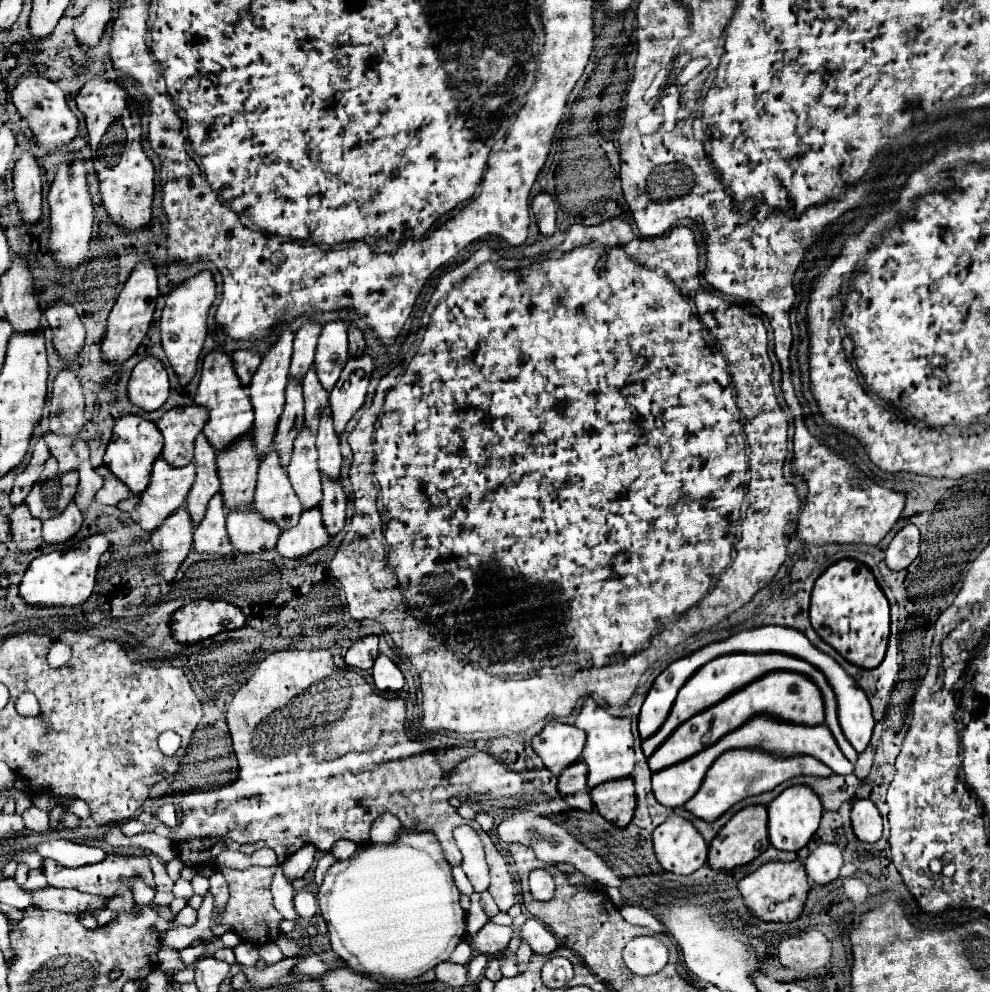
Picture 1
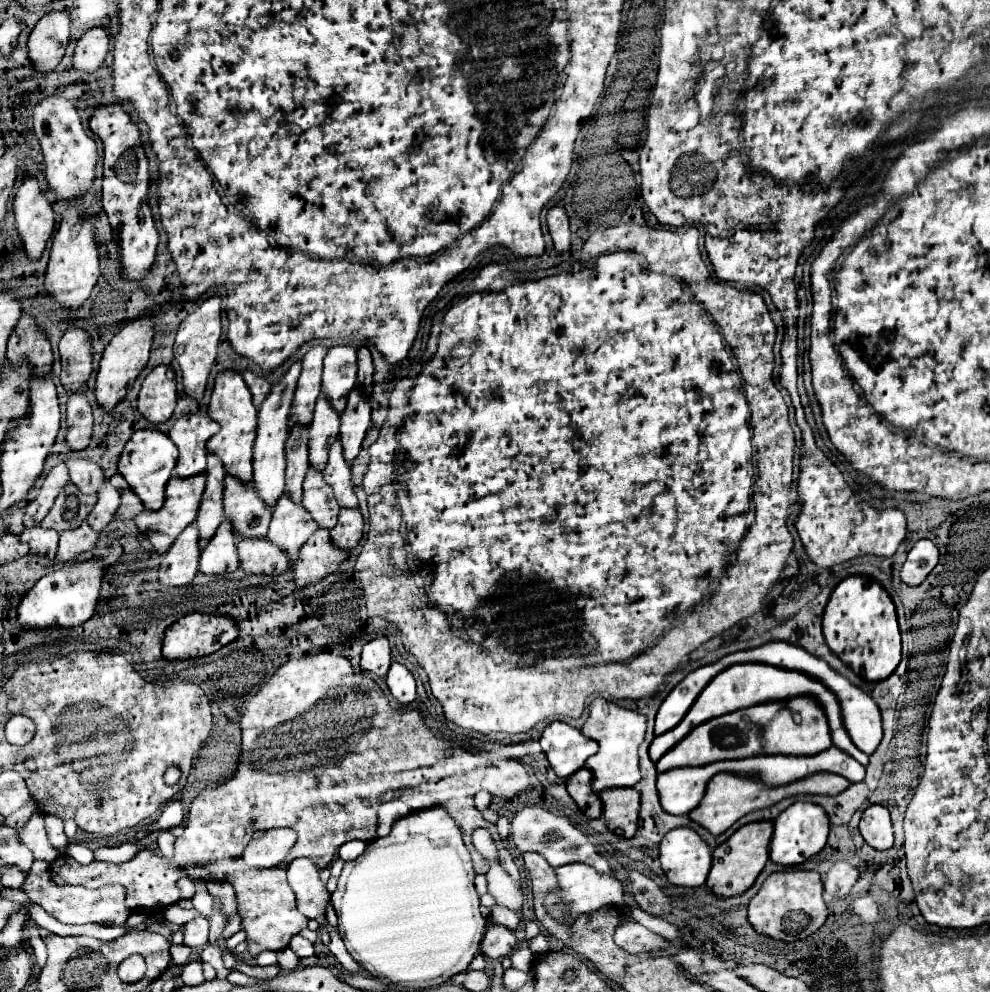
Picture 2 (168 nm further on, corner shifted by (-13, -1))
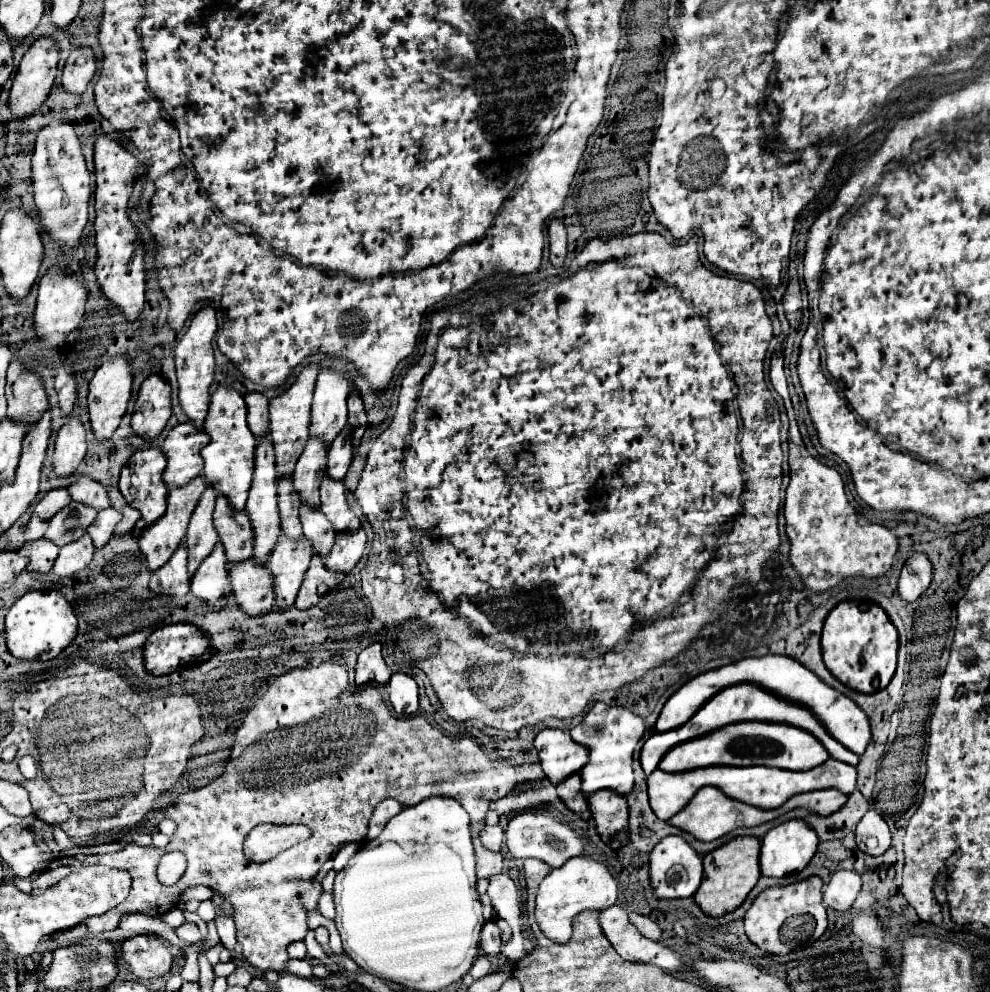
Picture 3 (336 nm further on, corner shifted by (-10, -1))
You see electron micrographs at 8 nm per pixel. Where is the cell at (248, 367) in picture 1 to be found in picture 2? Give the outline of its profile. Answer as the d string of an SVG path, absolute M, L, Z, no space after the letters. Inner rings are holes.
M244 371L242 377L244 377L244 381L246 381L246 385L248 385L248 389L250 389L252 397L254 397L254 405L258 407L266 399L266 395L268 395L268 391L272 387L270 381L266 377L258 377L252 371Z

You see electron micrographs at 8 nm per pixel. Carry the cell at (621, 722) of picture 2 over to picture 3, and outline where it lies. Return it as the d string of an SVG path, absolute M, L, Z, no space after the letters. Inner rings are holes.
M595 703L593 709L583 717L583 721L571 729L575 743L589 747L589 763L579 771L581 791L591 795L601 789L611 789L619 795L627 795L633 789L633 751L643 737L643 719L625 707L609 707L605 703Z

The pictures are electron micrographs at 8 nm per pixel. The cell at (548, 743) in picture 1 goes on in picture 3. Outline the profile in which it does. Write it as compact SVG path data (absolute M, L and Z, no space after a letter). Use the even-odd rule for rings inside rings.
M543 729L537 733L533 745L539 753L539 763L545 777L555 785L569 775L579 773L589 759L589 751L573 743L571 735L561 729Z

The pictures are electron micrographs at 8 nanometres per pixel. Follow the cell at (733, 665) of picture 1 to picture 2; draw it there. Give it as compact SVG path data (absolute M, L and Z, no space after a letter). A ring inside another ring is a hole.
M738 663L732 665L724 671L720 671L706 687L704 691L698 695L698 699L694 701L694 705L690 707L690 711L686 713L686 717L668 733L654 737L652 745L650 745L650 759L656 763L666 751L670 751L678 741L682 741L696 725L702 725L708 719L762 703L762 701L772 701L772 699L788 699L788 695L816 695L816 699L820 699L820 705L824 707L824 711L828 711L828 721L832 727L832 743L836 743L836 747L840 747L842 751L848 751L848 755L852 755L858 763L868 765L868 755L864 751L860 751L848 731L844 729L842 723L842 711L840 711L840 703L836 699L836 695L818 679L802 673L802 671L792 671L792 669L782 669L782 667L772 667L772 665L764 665L764 663Z

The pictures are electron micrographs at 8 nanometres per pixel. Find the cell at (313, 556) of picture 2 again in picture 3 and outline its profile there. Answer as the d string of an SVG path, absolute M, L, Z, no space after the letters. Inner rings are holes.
M313 557L311 559L311 565L305 573L305 581L299 589L299 595L297 595L297 601L295 601L295 607L297 609L309 609L313 605L319 603L319 599L329 593L331 589L335 589L341 581L345 579L345 575L337 573L337 571L329 571L325 569L323 561Z

